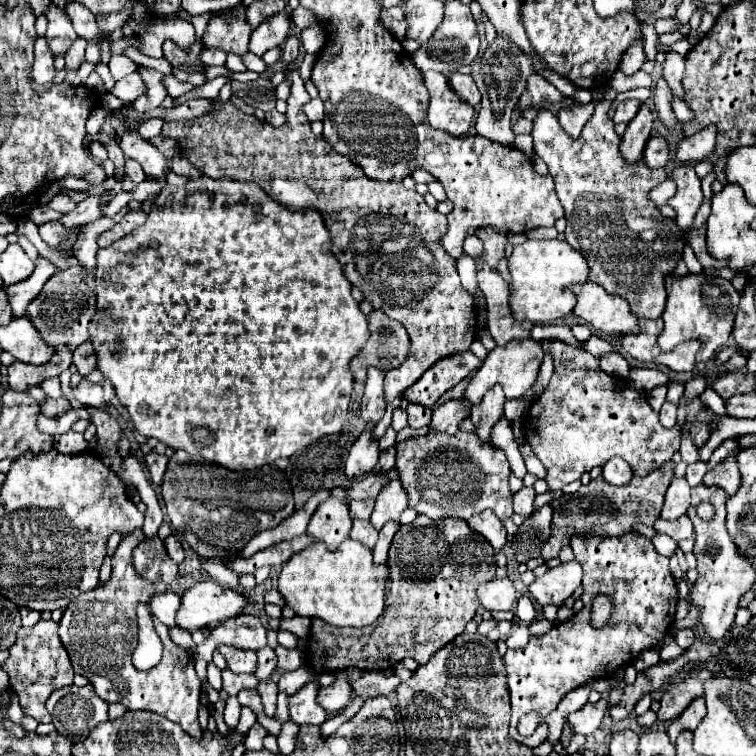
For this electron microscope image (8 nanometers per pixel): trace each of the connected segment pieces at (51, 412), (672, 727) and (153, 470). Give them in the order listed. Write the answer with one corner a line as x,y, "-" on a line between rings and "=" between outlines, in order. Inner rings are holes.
47,397
45,403
40,406
41,413
48,417
60,417
69,410
71,410
70,402
64,397
55,400
=
699,697
677,719
673,719
673,723
669,723
667,735
669,735
671,743
675,744
675,739
681,731
687,731
687,729
693,731
701,723
703,715
705,715
705,701
703,701
703,697
=
153,451
153,453
145,455
145,465
147,465
149,473
151,473
153,485
161,485
161,477
163,477
163,473
167,469
167,461
169,461
169,457
163,455
163,453

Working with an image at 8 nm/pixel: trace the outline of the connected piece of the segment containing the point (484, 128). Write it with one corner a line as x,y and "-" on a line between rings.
497,33
493,45
487,45
485,53
479,55
469,65
469,73
473,75
473,79
481,91
481,97
483,97
481,111
479,111
479,117
475,123
477,135
501,145
513,145
515,135
511,131
511,113
517,105
519,95
527,89
527,79
531,75
535,75
529,59
525,59
525,53
521,53
521,49
517,45
509,43
505,39
505,35

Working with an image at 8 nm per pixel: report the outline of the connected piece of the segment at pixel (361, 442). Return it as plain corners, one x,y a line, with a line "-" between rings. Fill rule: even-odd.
373,425
365,427
365,431
359,435
359,439
353,443
353,447
347,455
345,475
349,481
361,481
377,465
379,449
377,449
377,441
371,439
371,429
373,429

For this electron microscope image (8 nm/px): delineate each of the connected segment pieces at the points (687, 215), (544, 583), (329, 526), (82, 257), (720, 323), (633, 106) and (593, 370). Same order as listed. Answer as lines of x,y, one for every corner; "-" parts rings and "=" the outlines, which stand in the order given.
679,165
673,171
673,181
677,183
675,197
669,199
669,205
675,209
677,217
675,223
681,231
689,229
695,221
695,213
701,207
703,193
701,193
701,179
695,175
691,165
=
577,561
561,563
553,569
549,569
543,577
535,579
529,585
531,597
539,605
557,605
561,607
567,597
575,593
575,589
581,585
581,565
=
329,497
313,513
307,535
315,541
325,543
327,549
333,551
349,537
349,527
351,527
351,517
347,499
=
95,221
95,223
85,225
81,229
81,233
79,233
79,237
73,245
73,255
75,255
75,259
79,261
79,265
83,267
85,273
95,269
95,255
97,255
97,249
99,249
97,237
111,227
113,227
113,221
=
689,273
681,279
667,275
665,285
667,285
667,305
663,311
665,329
657,339
659,347
663,351
671,351
675,345
679,345
683,341
697,339
701,343
699,361
707,363
729,341
731,329
733,329
733,319
735,319
737,305
741,299
739,293
731,287
731,283
727,279
707,277
703,273
699,273
699,275
=
631,99
621,101
621,103
617,105
617,109
615,109
613,121
615,121
615,123
629,123
629,121
637,115
639,107
641,107
641,101
637,101
637,99
633,99
633,101
631,101
=
545,339
541,345
553,357
555,373
541,399
529,409
525,441
531,443
545,465
545,481
551,491
561,491
611,457
625,459
637,477
647,477
671,461
673,453
679,451
679,431
677,427
661,427
659,415
651,409
643,391
633,389
625,379
607,375
599,367
599,359
583,349
557,339

